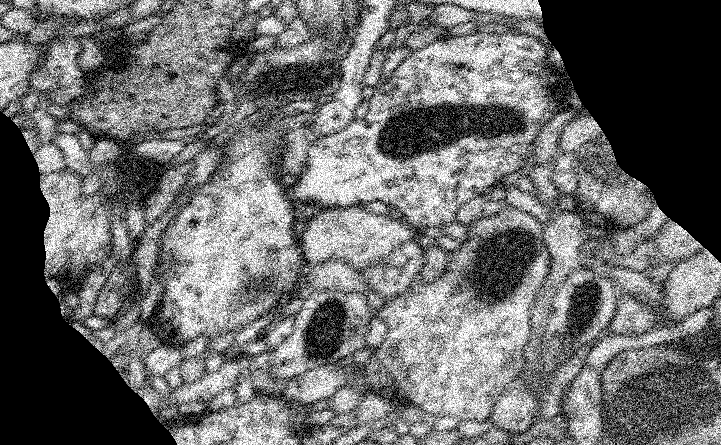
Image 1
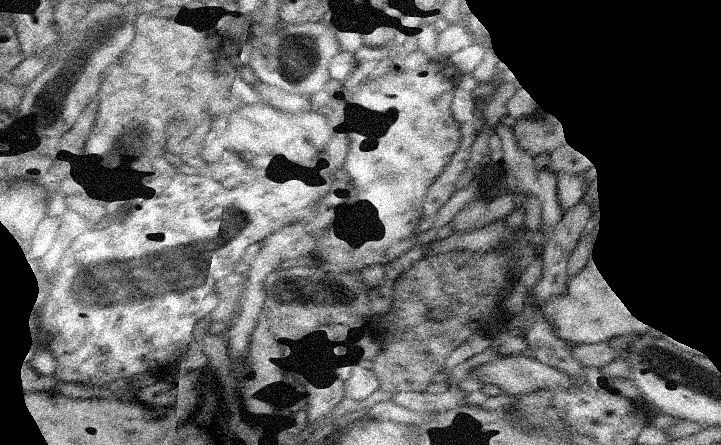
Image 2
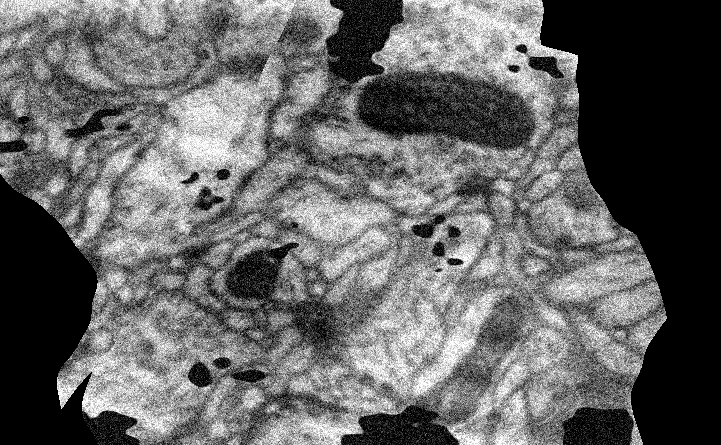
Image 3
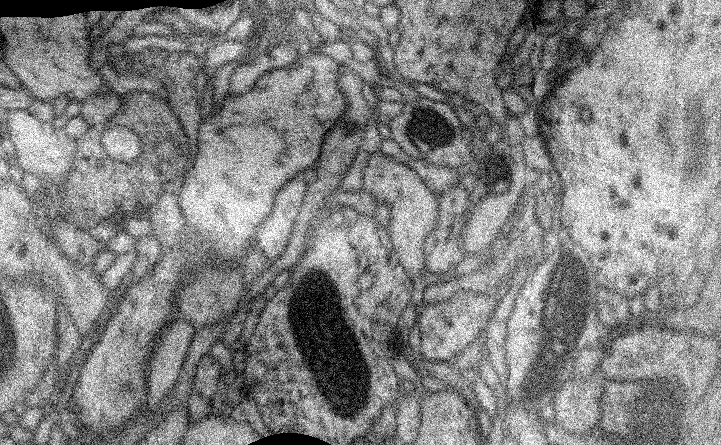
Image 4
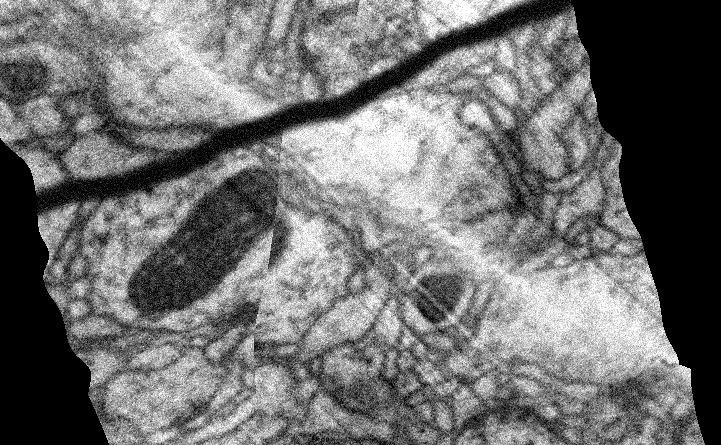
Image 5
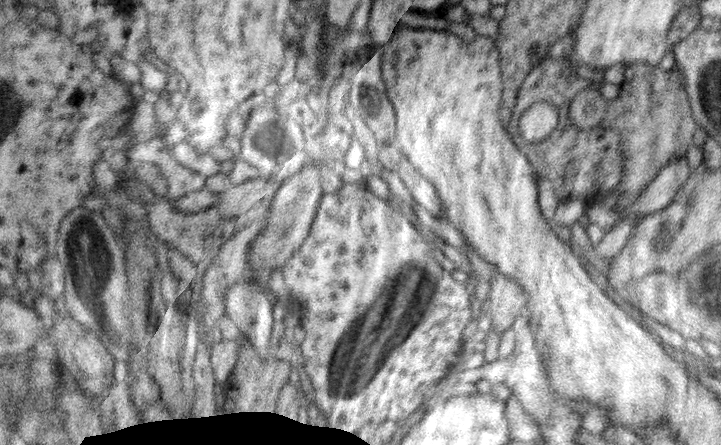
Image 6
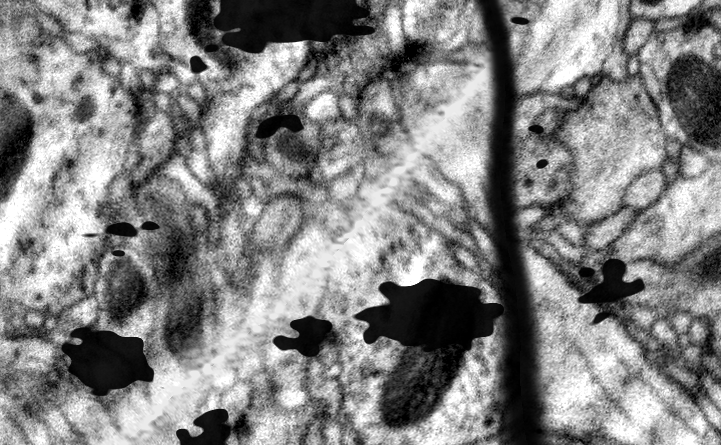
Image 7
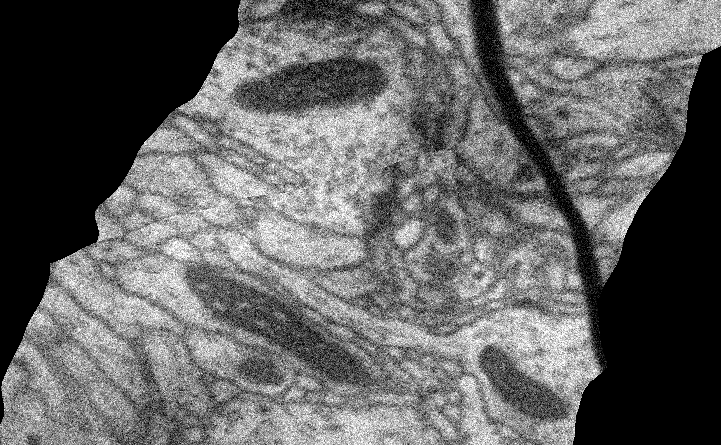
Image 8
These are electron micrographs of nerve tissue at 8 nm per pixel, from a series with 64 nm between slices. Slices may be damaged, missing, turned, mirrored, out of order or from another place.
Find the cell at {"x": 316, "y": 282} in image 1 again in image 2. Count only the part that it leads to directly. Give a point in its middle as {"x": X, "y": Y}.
{"x": 289, "y": 103}

